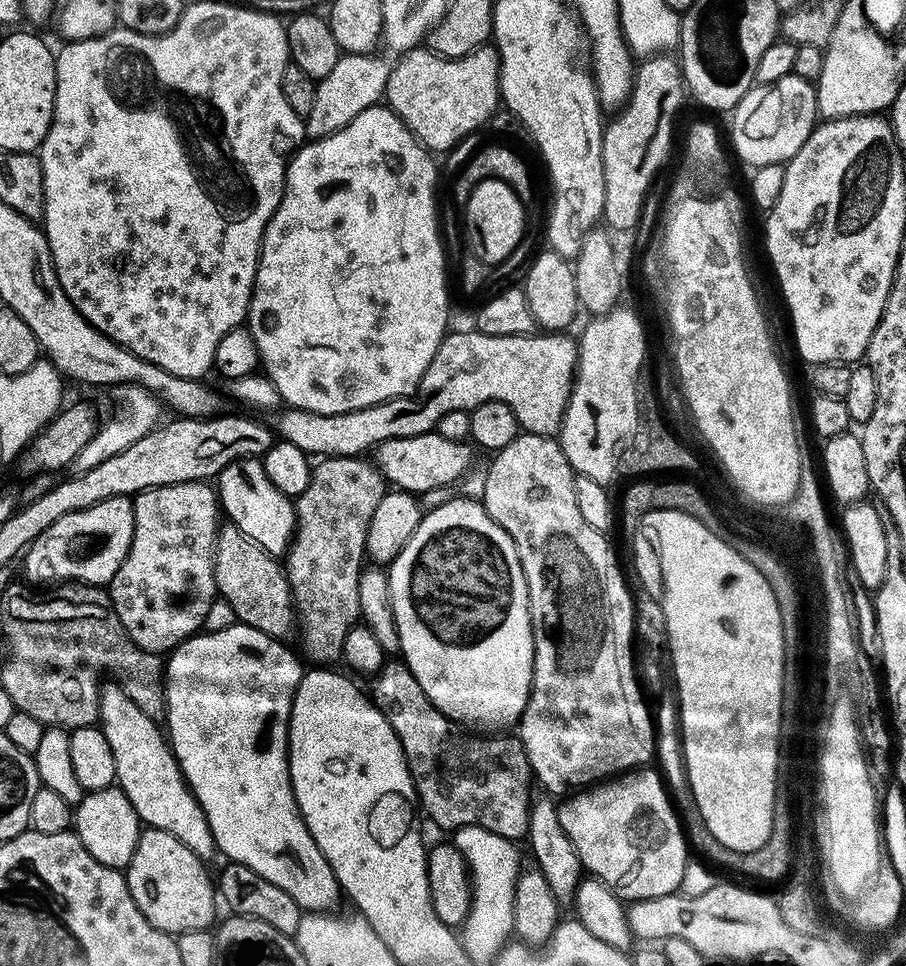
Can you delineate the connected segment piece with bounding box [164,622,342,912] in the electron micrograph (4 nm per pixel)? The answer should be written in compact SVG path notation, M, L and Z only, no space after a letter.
M234 623L228 628L204 630L195 636L182 641L177 648L172 649L164 666L164 702L166 705L166 739L172 745L172 754L180 763L180 772L184 782L192 789L196 801L202 806L206 814L206 822L210 822L212 837L216 843L219 855L227 858L231 863L250 866L254 874L262 874L266 882L274 882L278 890L286 890L294 902L298 902L301 910L308 912L323 912L335 909L336 899L341 899L340 884L336 880L334 870L330 870L330 862L318 850L306 822L300 816L300 808L296 804L296 795L292 792L292 779L288 773L288 719L292 713L292 699L296 687L306 671L296 661L296 656L275 636L268 636L262 630L251 628L248 624Z

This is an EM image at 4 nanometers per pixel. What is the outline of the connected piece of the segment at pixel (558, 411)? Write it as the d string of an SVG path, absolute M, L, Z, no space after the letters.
M477 330L449 331L412 395L346 414L314 414L310 410L285 407L284 412L275 413L275 435L316 458L359 457L367 453L364 451L368 447L369 451L387 440L433 431L447 412L468 414L482 406L482 402L497 400L506 402L506 406L514 410L514 418L518 418L524 432L555 437L574 391L578 344L563 331L536 335L495 336Z

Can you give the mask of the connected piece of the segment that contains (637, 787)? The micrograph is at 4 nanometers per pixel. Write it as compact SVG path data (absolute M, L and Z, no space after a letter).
M641 766L577 791L558 804L558 819L562 821L562 830L566 830L566 838L570 838L574 850L578 850L581 869L589 877L610 886L610 890L625 902L662 898L671 892L680 892L680 883L690 859L690 844L681 817L677 809L676 812L672 809L668 792L654 769Z

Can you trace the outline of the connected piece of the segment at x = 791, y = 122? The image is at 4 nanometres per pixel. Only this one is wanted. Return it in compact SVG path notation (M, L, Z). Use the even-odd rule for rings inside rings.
M796 73L786 74L780 77L771 86L776 96L772 100L764 102L760 111L750 111L749 116L740 116L734 112L730 116L730 138L736 153L741 153L741 160L750 165L750 168L761 168L766 165L782 164L791 158L802 148L806 139L810 136L818 123L818 106L815 85ZM774 112L774 116L768 116ZM760 124L764 127L774 128L771 136L760 136Z

